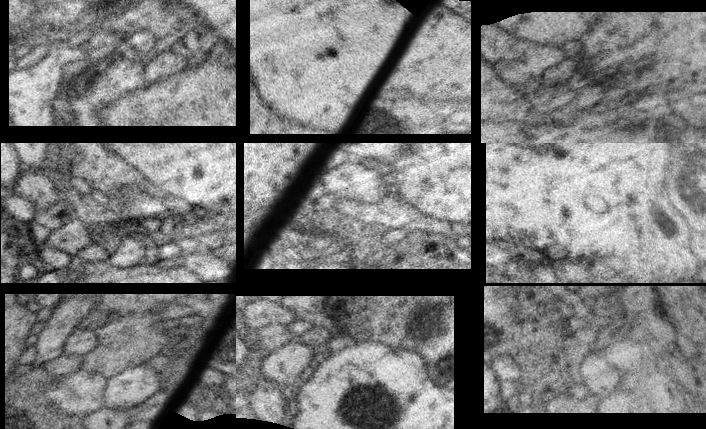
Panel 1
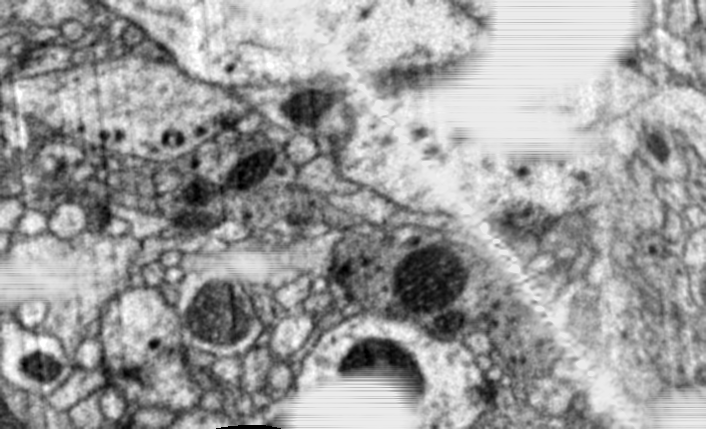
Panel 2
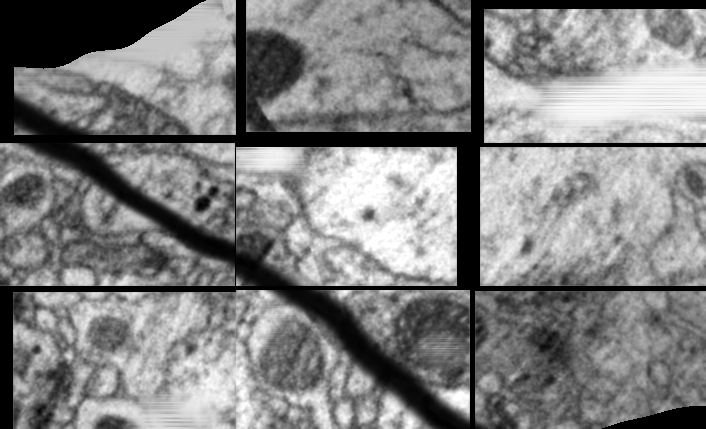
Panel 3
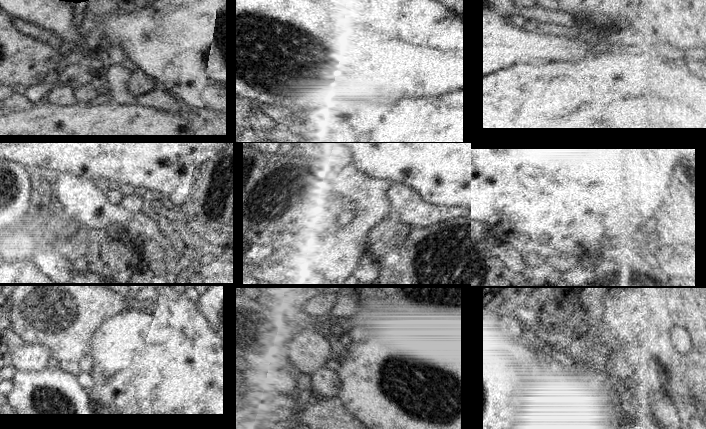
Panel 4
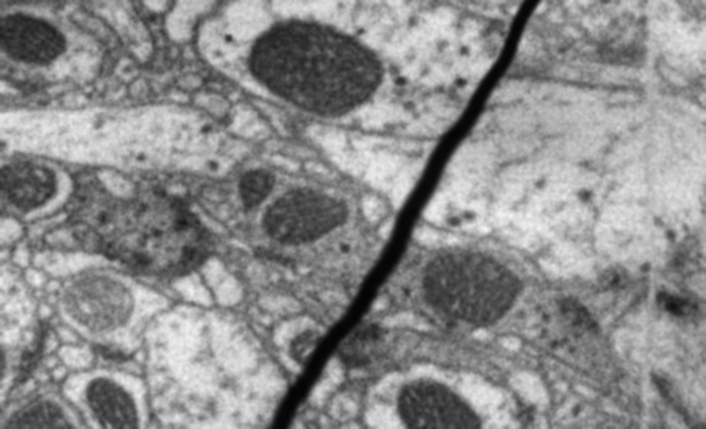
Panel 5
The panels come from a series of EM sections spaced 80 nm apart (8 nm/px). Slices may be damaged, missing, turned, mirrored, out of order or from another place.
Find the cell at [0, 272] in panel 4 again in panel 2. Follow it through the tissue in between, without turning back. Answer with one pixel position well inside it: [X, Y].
[2, 215]

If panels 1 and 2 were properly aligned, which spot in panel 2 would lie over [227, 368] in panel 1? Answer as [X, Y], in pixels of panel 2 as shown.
[213, 344]

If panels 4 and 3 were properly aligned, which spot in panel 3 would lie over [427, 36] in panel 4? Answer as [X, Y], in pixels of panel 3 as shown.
[422, 41]

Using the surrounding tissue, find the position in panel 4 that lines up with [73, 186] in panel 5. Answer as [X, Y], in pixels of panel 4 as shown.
[36, 195]

